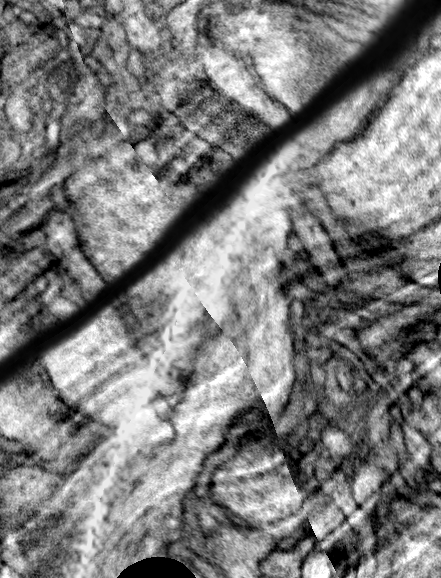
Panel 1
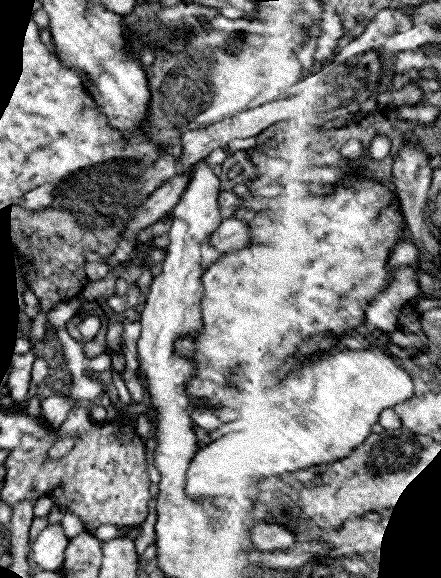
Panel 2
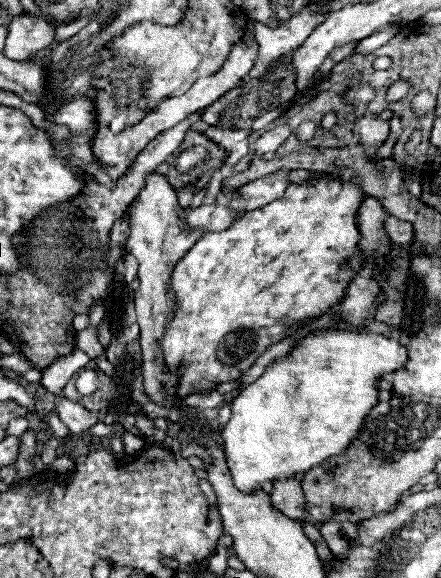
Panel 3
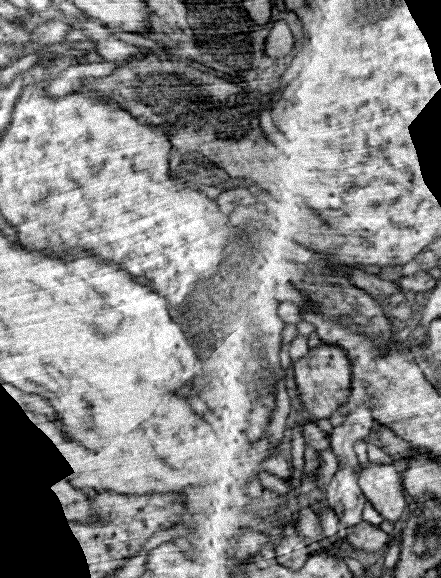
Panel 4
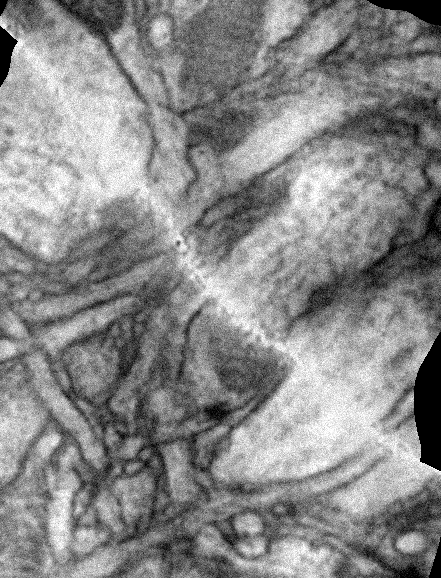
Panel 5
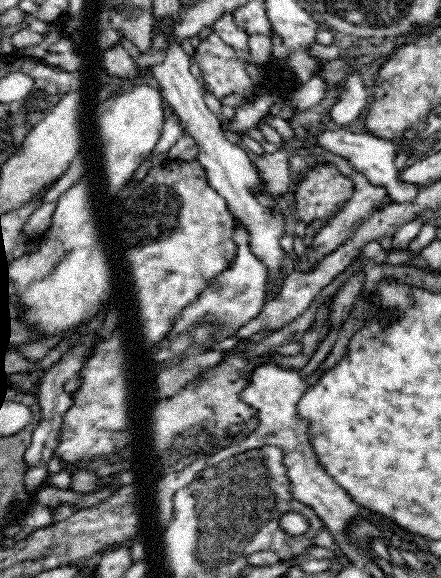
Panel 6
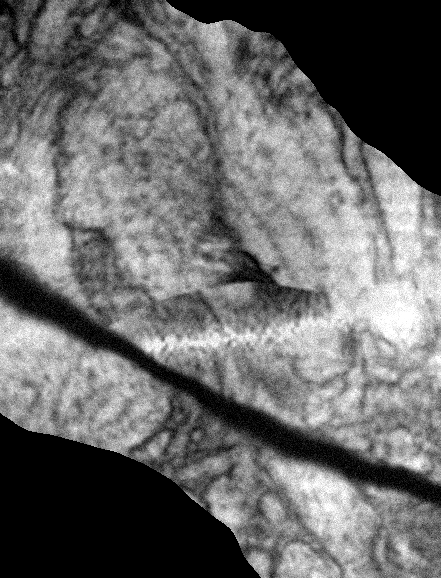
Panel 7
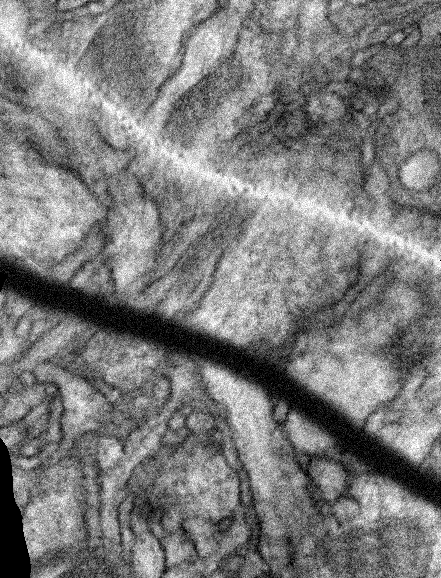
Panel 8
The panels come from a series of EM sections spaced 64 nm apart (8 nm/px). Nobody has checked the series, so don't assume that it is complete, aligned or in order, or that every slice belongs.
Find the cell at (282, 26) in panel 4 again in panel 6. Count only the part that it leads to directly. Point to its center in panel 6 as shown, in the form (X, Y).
(292, 522)

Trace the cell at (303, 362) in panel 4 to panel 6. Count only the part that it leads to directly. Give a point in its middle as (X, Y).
(322, 193)

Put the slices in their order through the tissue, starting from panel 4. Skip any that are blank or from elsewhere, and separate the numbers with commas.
4, 7, 5, 6, 8, 1, 2, 3

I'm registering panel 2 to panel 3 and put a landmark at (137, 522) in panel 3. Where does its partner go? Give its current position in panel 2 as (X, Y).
(89, 477)

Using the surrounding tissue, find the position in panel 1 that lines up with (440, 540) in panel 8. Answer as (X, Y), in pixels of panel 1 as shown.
(13, 541)

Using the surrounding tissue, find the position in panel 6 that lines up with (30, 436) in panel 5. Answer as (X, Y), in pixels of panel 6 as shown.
(373, 107)

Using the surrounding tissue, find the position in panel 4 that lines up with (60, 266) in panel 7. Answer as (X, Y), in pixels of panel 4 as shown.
(206, 148)

